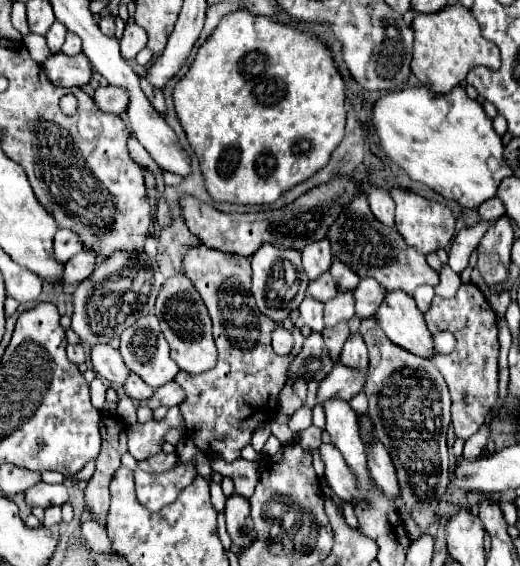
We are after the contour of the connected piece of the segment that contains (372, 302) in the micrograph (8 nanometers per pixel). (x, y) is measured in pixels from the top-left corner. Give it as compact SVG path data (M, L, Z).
M363 278L359 286L353 290L355 296L355 316L371 318L379 304L385 298L385 288L381 288L373 278Z

